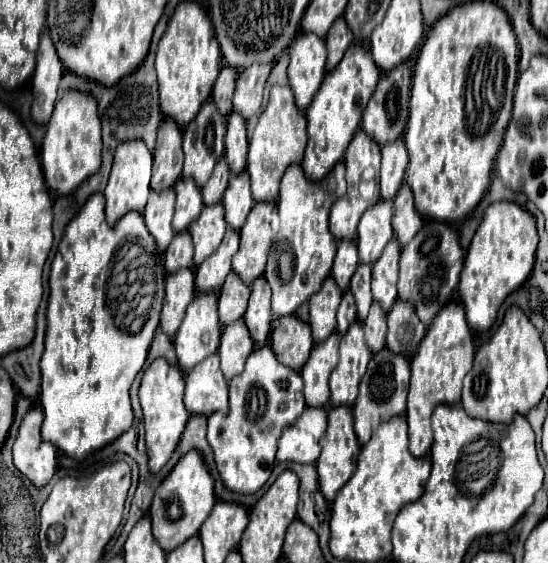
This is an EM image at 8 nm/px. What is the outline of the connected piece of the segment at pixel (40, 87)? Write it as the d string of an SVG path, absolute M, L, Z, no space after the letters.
M44 30L38 52L36 52L36 70L32 76L32 94L34 94L32 118L38 124L46 124L54 110L62 74L64 74L64 64L60 62L60 56L56 54L56 48L52 44L48 30Z

